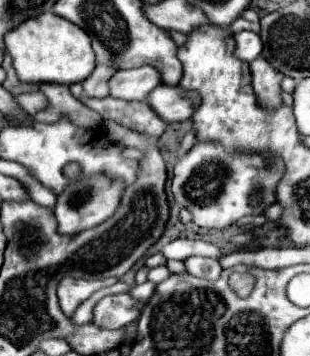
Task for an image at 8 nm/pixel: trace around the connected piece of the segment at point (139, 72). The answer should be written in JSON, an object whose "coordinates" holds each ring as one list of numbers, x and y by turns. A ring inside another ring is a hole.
{"coordinates":[[144,65,138,69,116,71,110,79,110,97,128,99,128,101,144,101,148,91,160,85,160,75,154,67]]}

